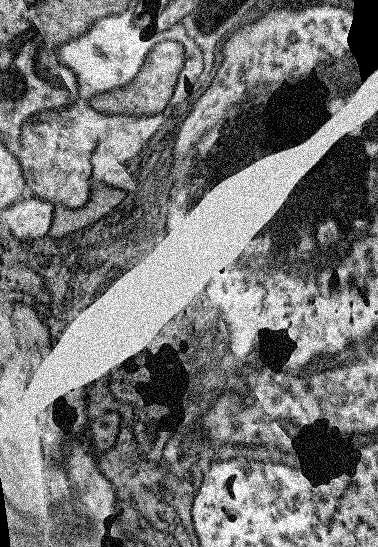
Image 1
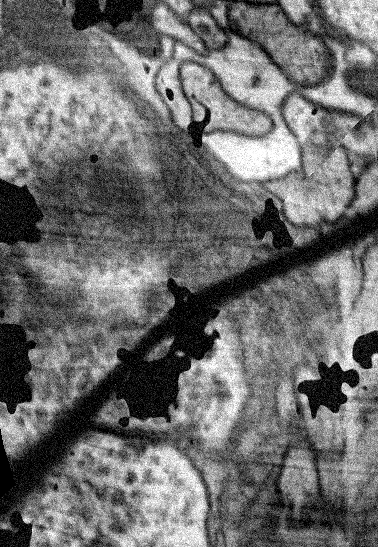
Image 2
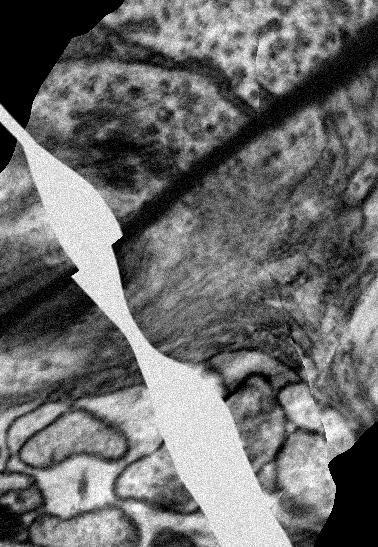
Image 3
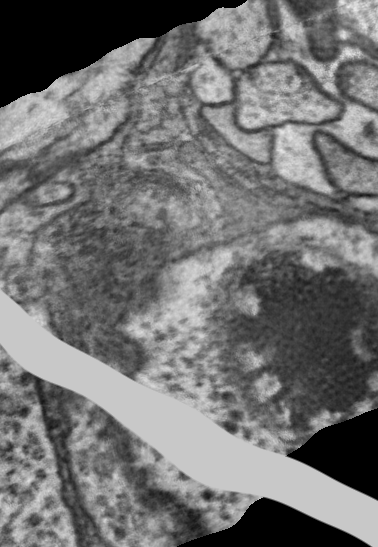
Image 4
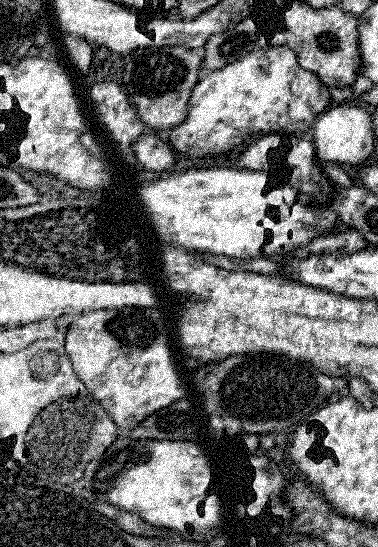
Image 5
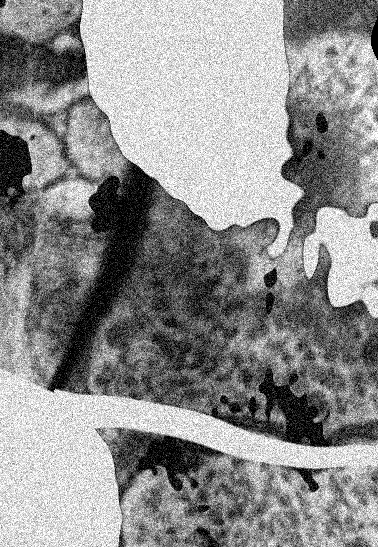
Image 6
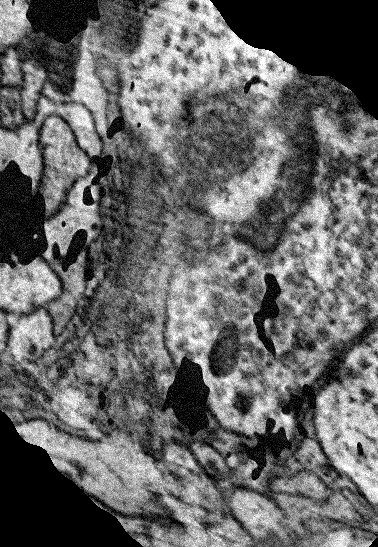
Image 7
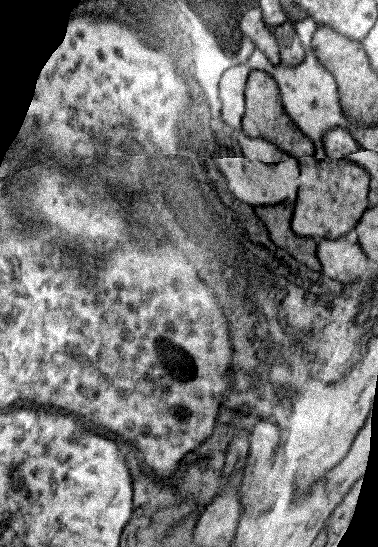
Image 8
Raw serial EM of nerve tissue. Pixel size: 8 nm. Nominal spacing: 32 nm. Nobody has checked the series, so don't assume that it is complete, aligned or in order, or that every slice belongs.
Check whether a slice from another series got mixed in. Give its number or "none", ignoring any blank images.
5

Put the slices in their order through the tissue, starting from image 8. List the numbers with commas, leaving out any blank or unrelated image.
8, 7, 2, 6, 3, 1, 4

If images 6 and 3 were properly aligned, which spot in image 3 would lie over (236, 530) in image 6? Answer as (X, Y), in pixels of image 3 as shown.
(313, 27)

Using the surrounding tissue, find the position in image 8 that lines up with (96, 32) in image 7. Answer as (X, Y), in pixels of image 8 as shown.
(178, 15)

